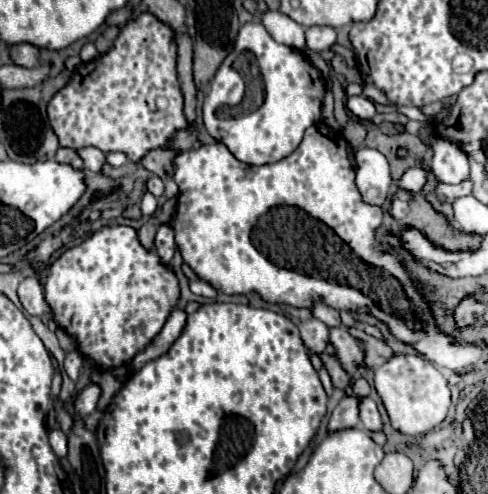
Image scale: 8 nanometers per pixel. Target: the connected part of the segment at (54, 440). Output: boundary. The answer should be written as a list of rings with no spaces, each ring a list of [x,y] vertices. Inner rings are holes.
[[[60,429],[50,431],[50,445],[58,457],[66,455],[66,443],[68,443],[68,437]]]

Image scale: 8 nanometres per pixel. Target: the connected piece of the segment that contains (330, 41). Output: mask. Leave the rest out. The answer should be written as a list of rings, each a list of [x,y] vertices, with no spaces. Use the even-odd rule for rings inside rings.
[[[308,27],[306,29],[306,45],[310,51],[324,51],[336,43],[336,31],[332,27]]]

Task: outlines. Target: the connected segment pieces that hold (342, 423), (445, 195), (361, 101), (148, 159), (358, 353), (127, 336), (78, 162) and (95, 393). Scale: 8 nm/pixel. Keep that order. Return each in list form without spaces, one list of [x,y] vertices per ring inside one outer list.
[[[354,395],[344,397],[336,405],[336,409],[332,411],[328,429],[336,431],[336,429],[348,429],[348,427],[360,425],[360,415],[358,413],[360,413],[360,397],[354,397]]]
[[[466,179],[466,181],[462,181],[462,183],[458,183],[458,185],[446,185],[446,183],[442,183],[442,181],[438,181],[436,183],[436,195],[440,197],[440,199],[444,199],[444,201],[454,201],[454,199],[458,199],[458,197],[462,197],[462,195],[470,195],[470,191],[468,191],[468,187],[470,187],[470,179]]]
[[[356,95],[356,97],[348,97],[346,107],[352,111],[352,115],[356,115],[362,121],[370,121],[376,115],[376,107],[372,101],[368,101],[368,97],[364,95]]]
[[[156,149],[142,159],[142,165],[166,181],[174,177],[174,157],[180,153],[182,151],[176,151],[176,149]]]
[[[344,325],[330,329],[330,343],[336,347],[336,359],[340,361],[340,365],[354,375],[356,365],[364,361],[364,351],[358,347],[356,339],[348,333]]]
[[[104,227],[92,233],[80,245],[64,251],[48,269],[48,279],[44,285],[44,299],[54,311],[54,321],[76,337],[80,353],[88,355],[102,369],[114,369],[130,361],[140,349],[152,341],[162,329],[166,317],[178,303],[178,281],[174,273],[164,267],[154,251],[146,251],[132,227]]]
[[[58,149],[56,161],[66,163],[66,165],[72,165],[74,169],[82,169],[82,159],[76,155],[74,149]]]
[[[88,383],[72,401],[74,405],[74,413],[80,415],[80,417],[86,417],[90,415],[94,409],[96,409],[96,401],[100,397],[102,389],[96,385],[96,383]]]

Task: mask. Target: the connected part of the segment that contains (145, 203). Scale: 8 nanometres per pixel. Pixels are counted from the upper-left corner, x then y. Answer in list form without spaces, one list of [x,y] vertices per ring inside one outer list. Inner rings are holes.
[[[146,193],[144,199],[142,199],[142,205],[140,205],[142,213],[144,213],[146,217],[152,217],[154,211],[156,211],[156,207],[158,207],[158,199],[156,199],[152,193]]]

